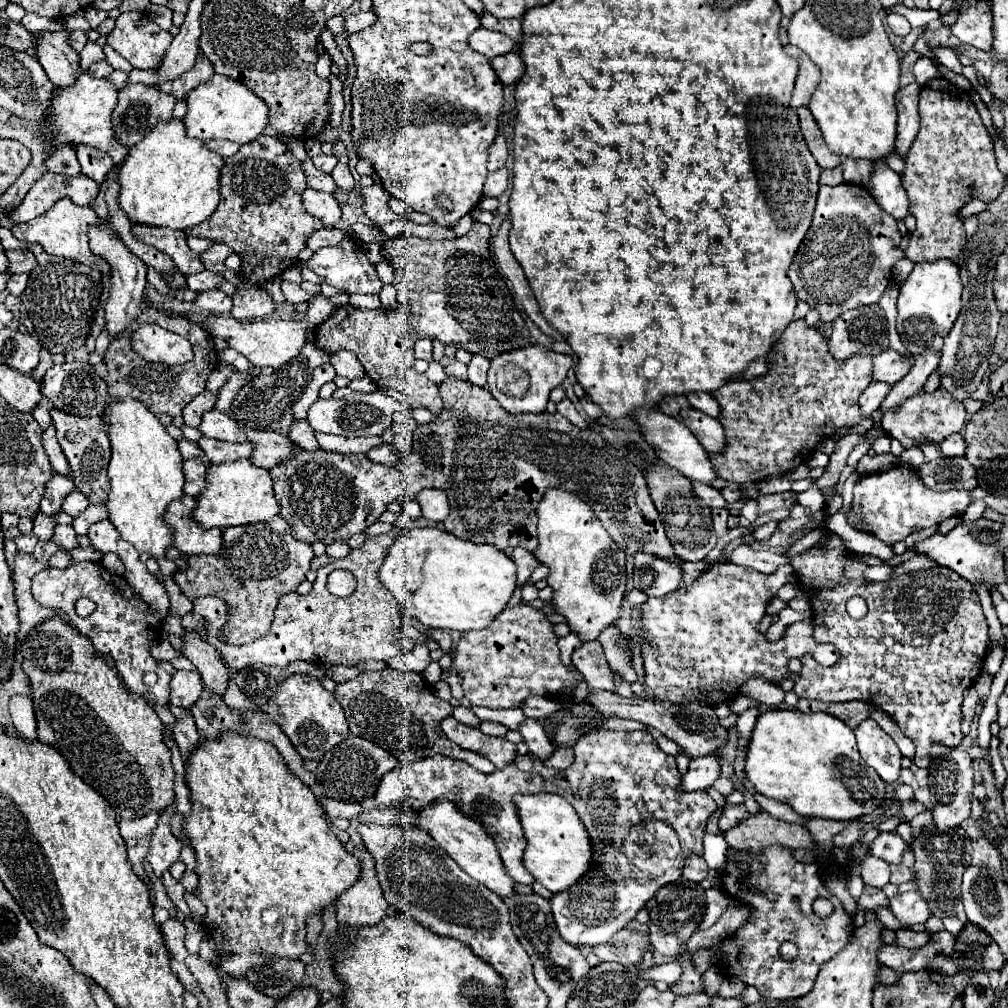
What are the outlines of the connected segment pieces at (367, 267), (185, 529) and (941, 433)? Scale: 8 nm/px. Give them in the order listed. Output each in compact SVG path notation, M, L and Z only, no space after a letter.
M345 236L339 246L325 246L313 254L313 258L307 262L307 268L313 270L323 282L335 286L337 290L351 292L351 294L379 294L383 288L381 278L377 276L375 266L367 260L363 246L353 240L351 236Z
M183 496L169 504L165 514L167 524L175 528L175 546L183 554L217 554L223 544L221 528L203 528L193 520L197 508L195 496Z
M939 388L933 394L921 392L921 394L917 394L909 400L905 400L895 414L891 414L891 412L885 414L881 424L883 424L883 428L889 436L897 438L907 448L907 446L913 446L913 444L923 444L923 440L941 442L949 434L961 432L963 426L965 426L965 420L967 420L965 406L961 402L953 402L949 392Z

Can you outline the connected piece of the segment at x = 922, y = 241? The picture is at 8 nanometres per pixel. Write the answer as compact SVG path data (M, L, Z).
M935 78L927 82L919 96L919 116L921 116L921 130L917 138L913 140L909 152L907 152L907 168L903 172L903 186L909 196L909 212L917 218L917 228L911 232L911 242L905 250L905 256L913 262L935 262L941 258L951 258L957 252L957 238L951 236L949 228L945 226L959 226L959 254L963 246L967 244L967 234L963 228L963 222L957 218L965 196L969 190L975 190L975 196L983 202L991 202L999 196L999 192L1005 186L1005 176L997 168L995 152L993 152L993 140L973 104L969 100L971 96L957 88L955 84L947 82L945 78Z

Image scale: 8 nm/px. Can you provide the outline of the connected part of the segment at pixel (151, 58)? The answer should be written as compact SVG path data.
M125 12L115 20L115 30L107 36L107 44L127 58L133 68L155 70L173 40L171 32L161 30L145 12Z

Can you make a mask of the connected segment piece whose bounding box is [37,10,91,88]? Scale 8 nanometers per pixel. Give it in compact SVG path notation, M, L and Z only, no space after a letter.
M77 10L71 14L67 20L67 26L59 32L47 32L41 36L39 46L37 46L37 60L45 68L49 80L57 88L67 88L71 86L77 76L81 74L81 64L79 64L79 52L71 48L69 36L73 30L83 28L89 30L89 22L85 18L85 10Z

